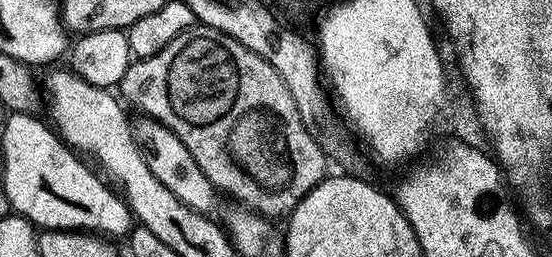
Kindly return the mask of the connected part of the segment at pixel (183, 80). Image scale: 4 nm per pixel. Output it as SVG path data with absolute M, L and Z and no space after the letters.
M196 26L187 32L183 32L173 39L172 42L155 55L151 55L147 59L132 61L129 70L125 72L125 77L119 85L119 92L122 99L130 106L133 105L141 110L140 113L163 123L165 127L173 131L175 136L188 147L188 150L193 156L195 162L201 168L203 174L207 176L207 180L215 187L216 191L220 193L225 192L233 199L237 200L244 209L248 211L257 211L264 219L274 220L279 216L286 217L290 215L291 211L299 205L300 201L308 195L320 183L328 173L327 164L329 165L329 158L325 155L324 151L320 148L318 143L309 136L301 116L298 114L297 105L289 88L279 76L277 70L255 54L255 52L245 48L241 42L211 28L204 26Z

